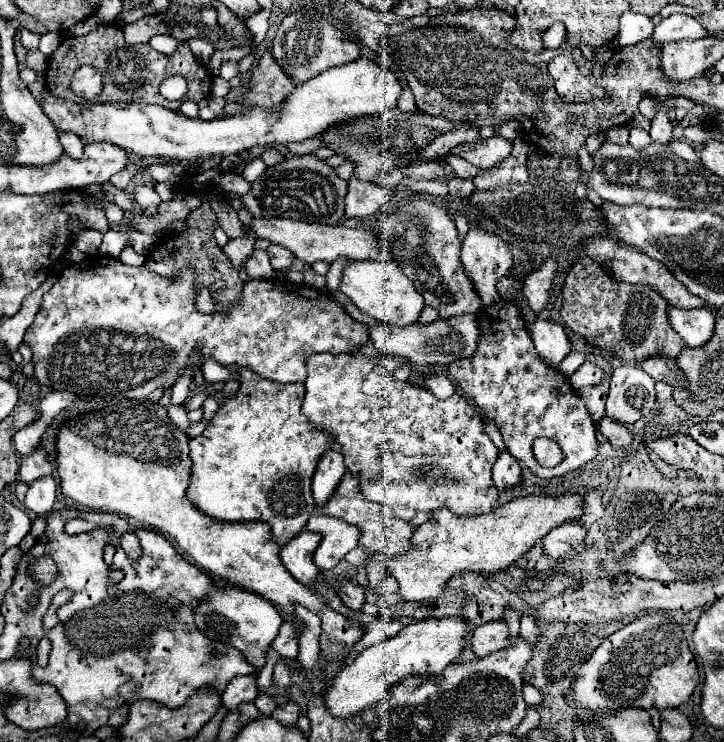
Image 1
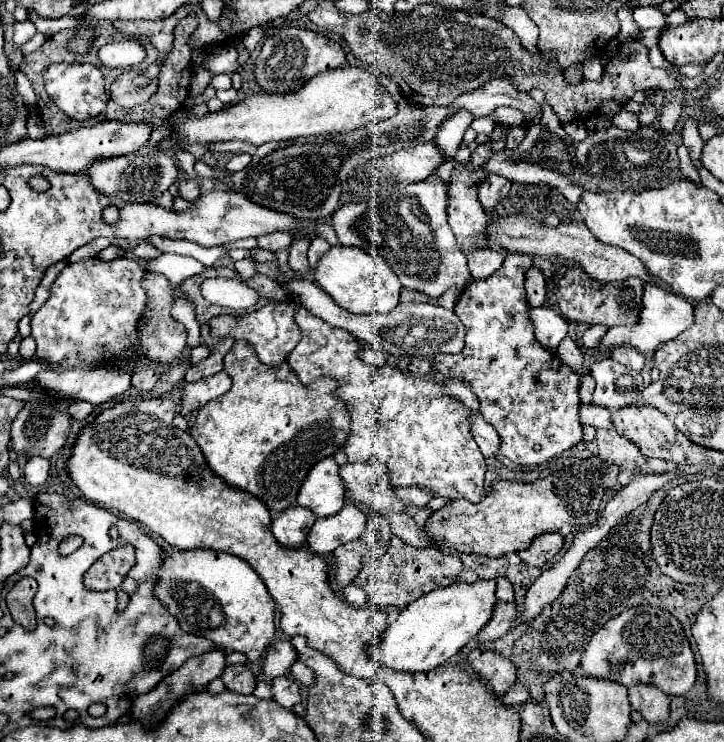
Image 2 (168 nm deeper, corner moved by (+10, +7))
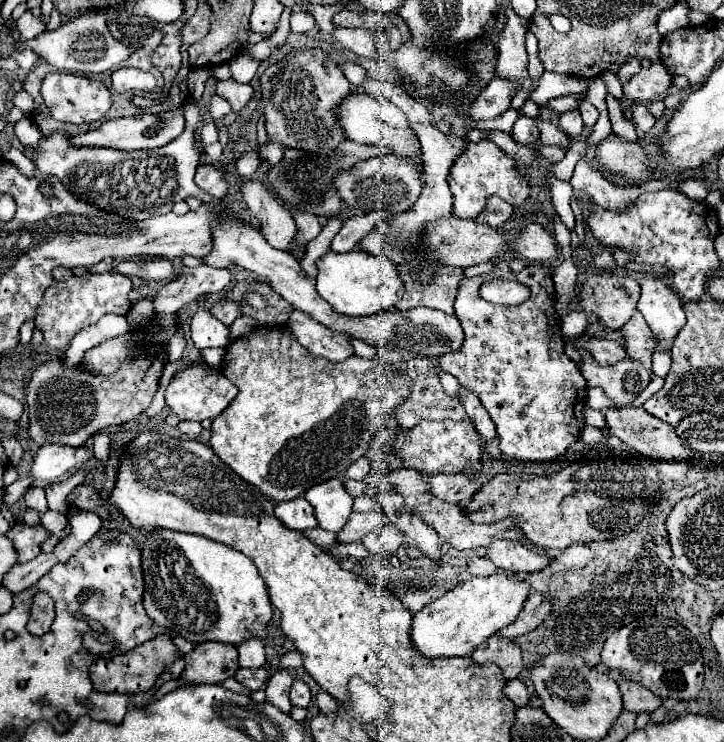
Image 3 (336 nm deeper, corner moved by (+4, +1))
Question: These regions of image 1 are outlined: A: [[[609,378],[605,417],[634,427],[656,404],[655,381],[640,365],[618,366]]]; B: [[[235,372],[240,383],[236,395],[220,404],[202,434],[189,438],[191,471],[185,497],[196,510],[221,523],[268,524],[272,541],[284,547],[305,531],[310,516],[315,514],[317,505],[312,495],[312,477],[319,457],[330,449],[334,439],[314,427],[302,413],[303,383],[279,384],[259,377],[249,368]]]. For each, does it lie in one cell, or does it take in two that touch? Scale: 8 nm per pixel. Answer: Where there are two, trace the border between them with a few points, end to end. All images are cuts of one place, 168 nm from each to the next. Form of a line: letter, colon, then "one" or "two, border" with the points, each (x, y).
A: one
B: one

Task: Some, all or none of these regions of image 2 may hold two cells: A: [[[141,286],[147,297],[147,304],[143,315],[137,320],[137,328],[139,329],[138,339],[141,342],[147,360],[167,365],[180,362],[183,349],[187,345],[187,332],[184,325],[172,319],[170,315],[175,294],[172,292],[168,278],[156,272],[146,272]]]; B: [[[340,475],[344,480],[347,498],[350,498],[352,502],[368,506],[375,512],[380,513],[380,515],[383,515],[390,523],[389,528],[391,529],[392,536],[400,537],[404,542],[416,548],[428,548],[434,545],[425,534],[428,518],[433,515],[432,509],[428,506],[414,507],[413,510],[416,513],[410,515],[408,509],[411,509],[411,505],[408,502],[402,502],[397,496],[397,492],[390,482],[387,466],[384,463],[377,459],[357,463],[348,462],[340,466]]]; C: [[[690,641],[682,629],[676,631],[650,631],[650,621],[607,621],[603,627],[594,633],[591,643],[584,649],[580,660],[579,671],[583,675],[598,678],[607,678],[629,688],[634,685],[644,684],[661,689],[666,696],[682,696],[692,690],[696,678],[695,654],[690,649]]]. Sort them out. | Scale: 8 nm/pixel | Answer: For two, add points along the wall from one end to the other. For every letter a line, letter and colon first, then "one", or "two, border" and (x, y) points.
A: one
B: one
C: one

